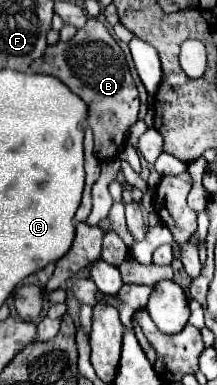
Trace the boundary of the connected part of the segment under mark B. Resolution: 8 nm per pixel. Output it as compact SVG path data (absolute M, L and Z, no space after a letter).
M90 19L90 25L76 31L70 41L58 41L48 47L46 53L32 63L32 73L52 75L60 79L70 91L74 91L88 105L88 123L94 131L94 157L98 161L108 161L118 155L120 147L126 143L130 127L138 119L138 89L128 71L124 51L110 35L106 25L98 19Z

